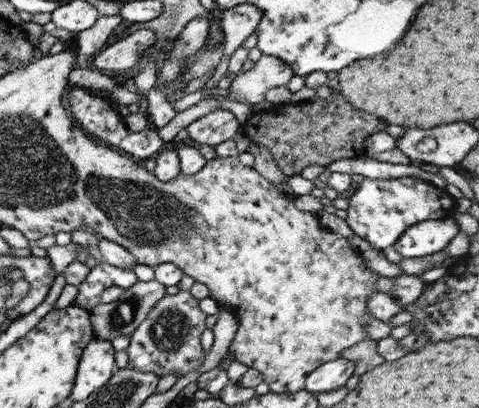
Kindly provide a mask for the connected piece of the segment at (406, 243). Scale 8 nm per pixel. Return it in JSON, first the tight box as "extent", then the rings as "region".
{"extent":[394,216,459,258],"region":[[[453,216],[411,225],[394,243],[404,258],[419,258],[442,251],[459,232]]]}

